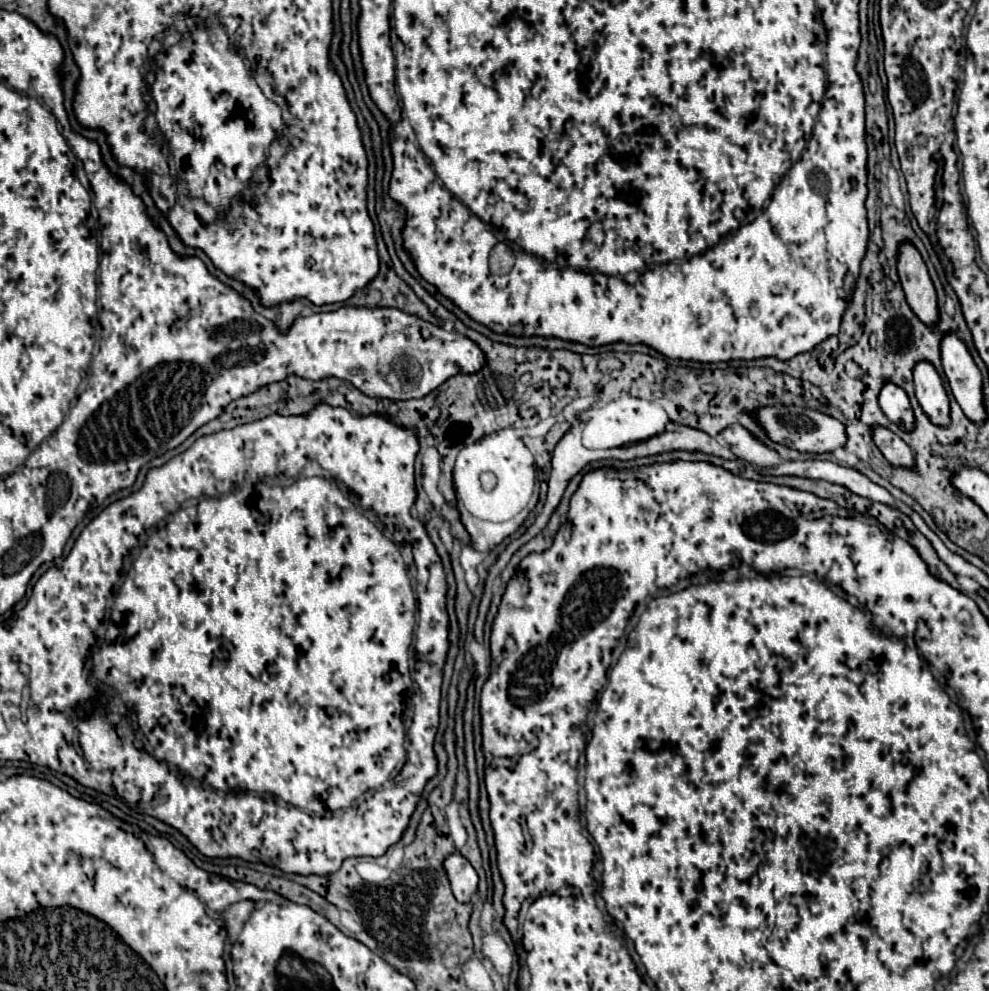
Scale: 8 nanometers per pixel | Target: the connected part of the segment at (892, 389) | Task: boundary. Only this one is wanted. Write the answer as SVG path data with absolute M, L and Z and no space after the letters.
M885 383L879 395L879 405L883 409L883 413L897 423L903 431L913 431L915 429L915 417L913 417L913 409L909 405L909 397L907 393L903 393L903 389L895 387L893 383Z

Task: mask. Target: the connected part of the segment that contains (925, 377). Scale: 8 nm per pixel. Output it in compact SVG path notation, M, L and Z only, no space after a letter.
M921 361L915 365L913 371L913 383L915 383L915 395L923 409L923 413L931 419L931 423L947 427L951 423L949 415L949 397L945 393L943 381L933 365Z

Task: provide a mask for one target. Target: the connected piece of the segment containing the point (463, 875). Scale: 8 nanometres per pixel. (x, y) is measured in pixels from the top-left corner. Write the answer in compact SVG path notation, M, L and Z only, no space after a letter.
M453 853L451 857L447 857L445 869L451 881L451 891L455 899L459 903L469 903L471 897L477 893L477 885L479 885L477 871L471 867L471 863L461 853Z

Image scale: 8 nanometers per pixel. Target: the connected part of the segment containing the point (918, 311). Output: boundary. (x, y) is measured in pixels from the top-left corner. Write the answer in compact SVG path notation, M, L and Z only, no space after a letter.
M903 245L903 249L899 249L899 277L913 313L927 327L937 325L939 323L937 293L927 273L927 267L913 245Z

